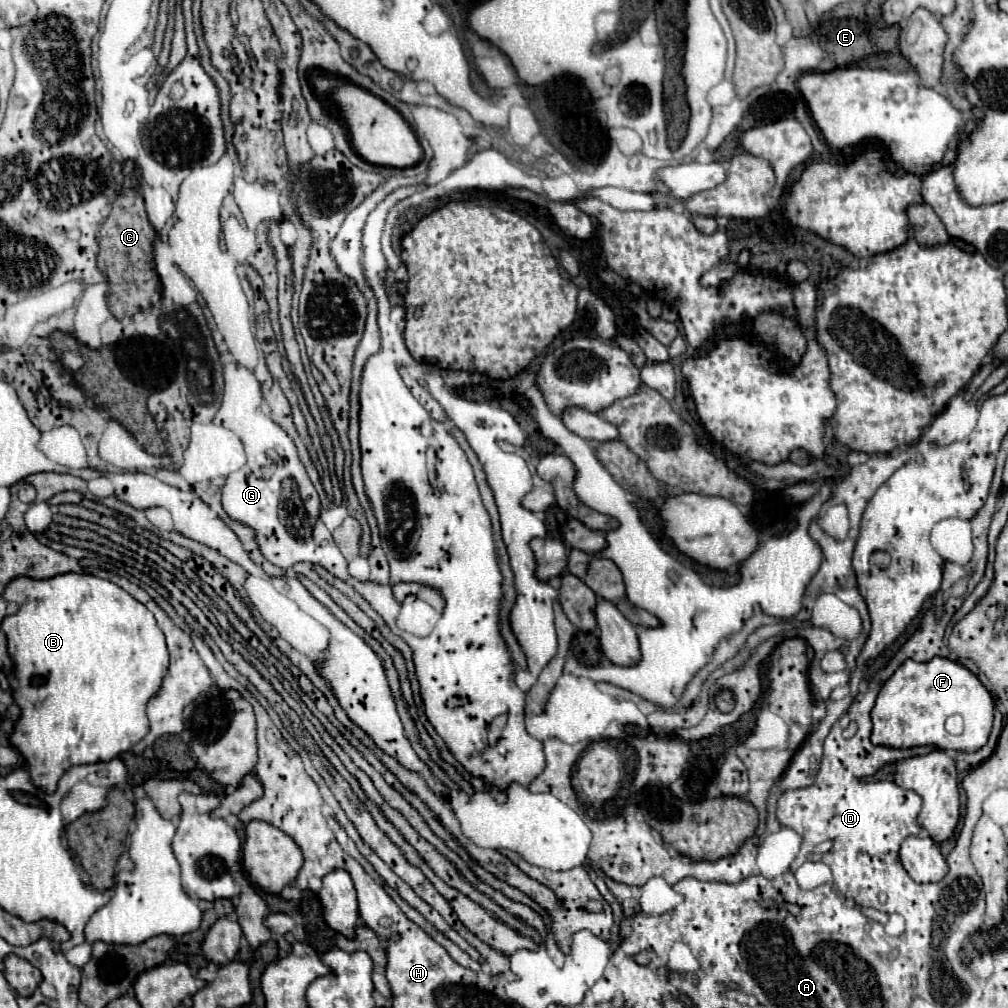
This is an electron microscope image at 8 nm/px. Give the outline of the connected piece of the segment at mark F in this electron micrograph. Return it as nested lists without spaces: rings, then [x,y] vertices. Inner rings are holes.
[[[933,657],[927,663],[907,659],[881,687],[875,707],[871,711],[873,731],[871,743],[891,749],[909,747],[935,747],[935,749],[957,749],[965,753],[979,751],[991,733],[995,703],[989,689],[981,679],[963,667],[959,661]],[[949,715],[963,717],[963,733],[951,735],[945,729]]]

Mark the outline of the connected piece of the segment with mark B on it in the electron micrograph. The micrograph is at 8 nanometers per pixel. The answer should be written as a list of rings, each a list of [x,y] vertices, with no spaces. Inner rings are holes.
[[[65,573],[65,575],[57,575],[51,579],[29,579],[29,577],[21,577],[21,579],[13,579],[13,583],[7,585],[5,589],[5,601],[17,603],[19,611],[15,615],[9,615],[3,619],[1,629],[7,635],[7,643],[9,643],[9,655],[15,659],[15,677],[19,681],[17,689],[15,689],[15,703],[21,707],[21,717],[17,721],[17,727],[11,735],[11,745],[15,745],[27,765],[29,765],[29,773],[31,773],[31,781],[41,787],[45,793],[55,793],[57,789],[57,781],[59,777],[75,765],[87,765],[87,763],[97,763],[97,761],[111,761],[115,759],[119,753],[129,751],[135,743],[139,743],[147,733],[149,733],[149,719],[145,713],[145,707],[149,703],[149,699],[153,695],[157,695],[157,691],[161,689],[161,681],[165,677],[165,671],[169,667],[169,653],[165,647],[165,635],[159,629],[153,613],[139,603],[137,599],[133,599],[125,589],[121,589],[119,585],[107,581],[107,579],[99,579],[93,575],[77,575],[77,573]]]

